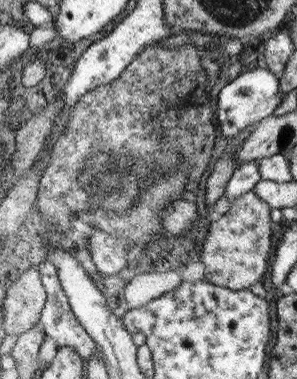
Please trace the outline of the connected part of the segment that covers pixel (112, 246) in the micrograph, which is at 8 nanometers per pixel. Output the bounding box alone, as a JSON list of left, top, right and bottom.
[88,230,128,276]

